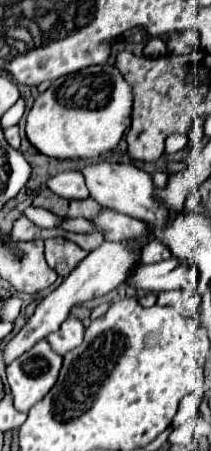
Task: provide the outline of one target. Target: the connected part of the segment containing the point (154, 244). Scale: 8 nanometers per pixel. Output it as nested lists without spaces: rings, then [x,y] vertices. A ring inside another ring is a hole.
[[[151,241],[145,249],[143,249],[143,255],[141,255],[141,261],[143,263],[157,263],[157,261],[163,261],[163,259],[169,259],[171,257],[171,251],[169,247],[165,247],[161,241]]]

